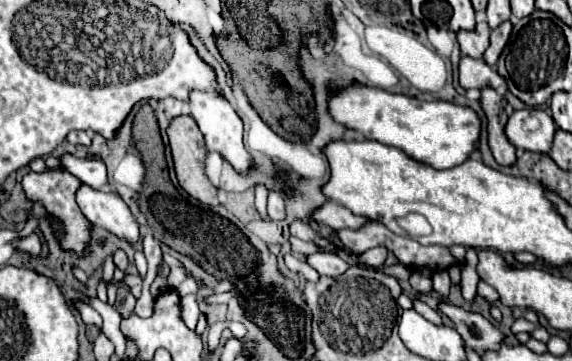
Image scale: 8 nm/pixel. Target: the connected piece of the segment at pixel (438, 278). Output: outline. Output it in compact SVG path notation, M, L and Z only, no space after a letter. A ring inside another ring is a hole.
M441 271L434 273L432 276L433 289L443 297L448 297L451 287L451 279L448 272Z

